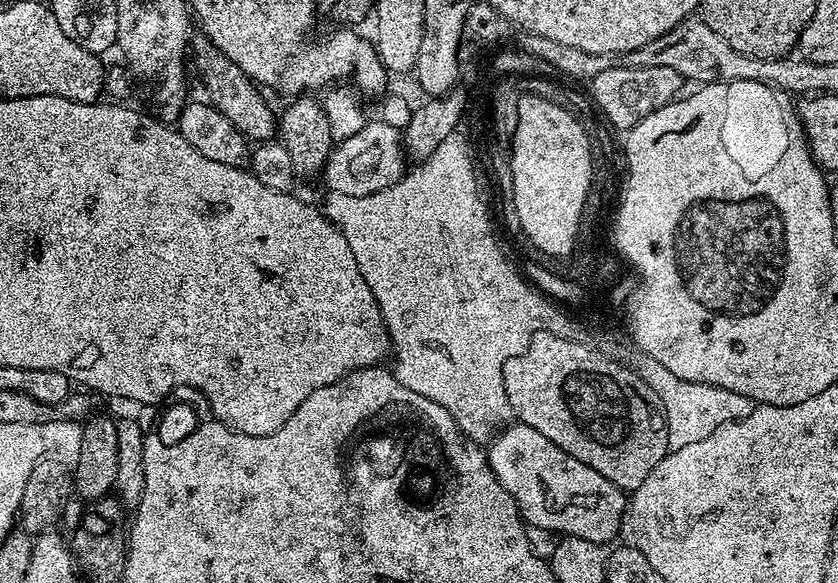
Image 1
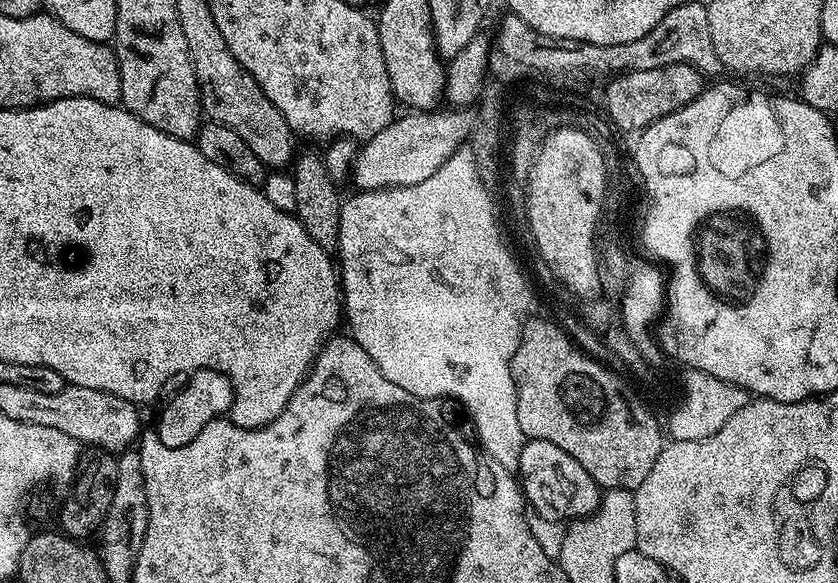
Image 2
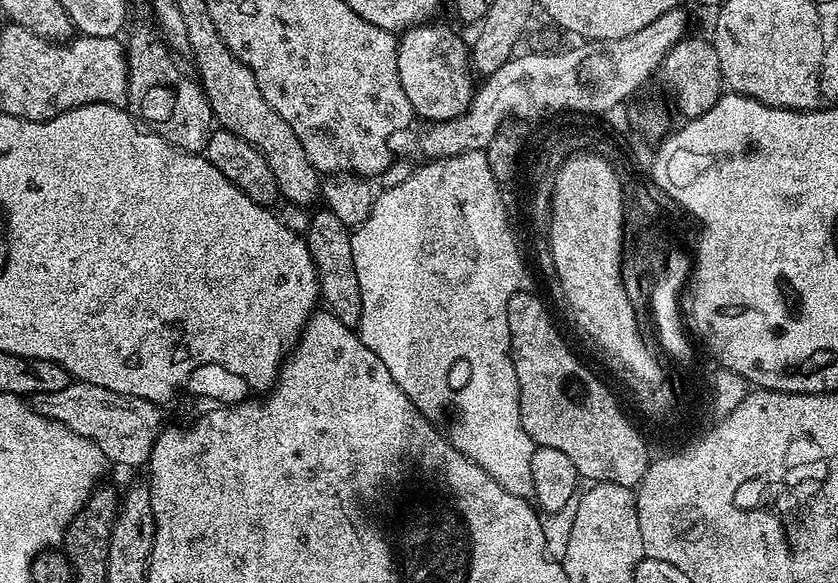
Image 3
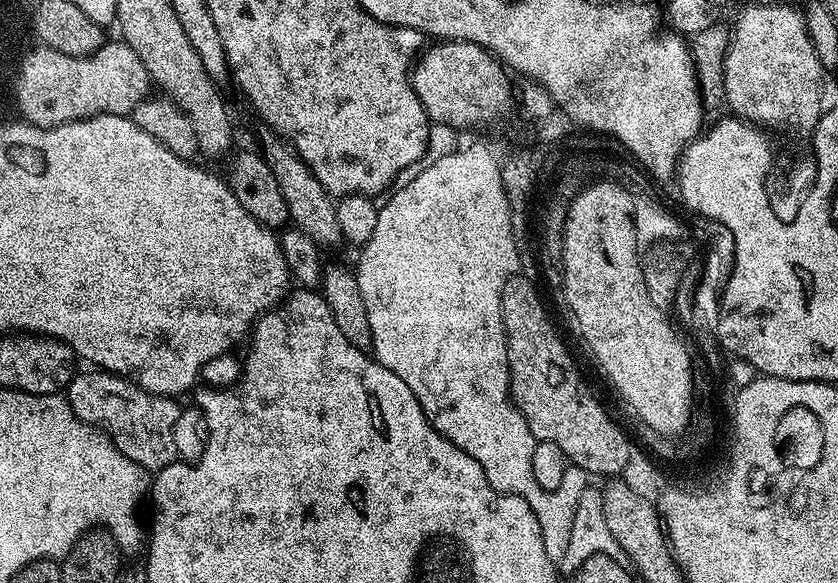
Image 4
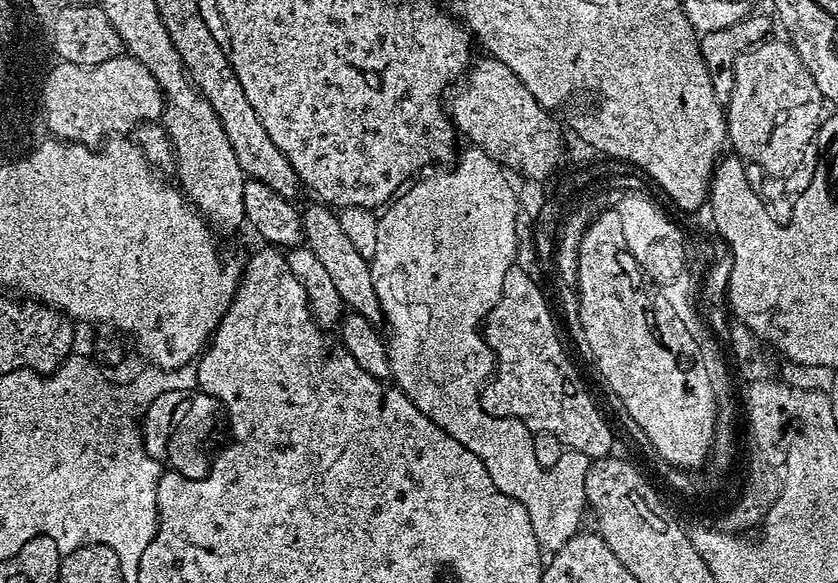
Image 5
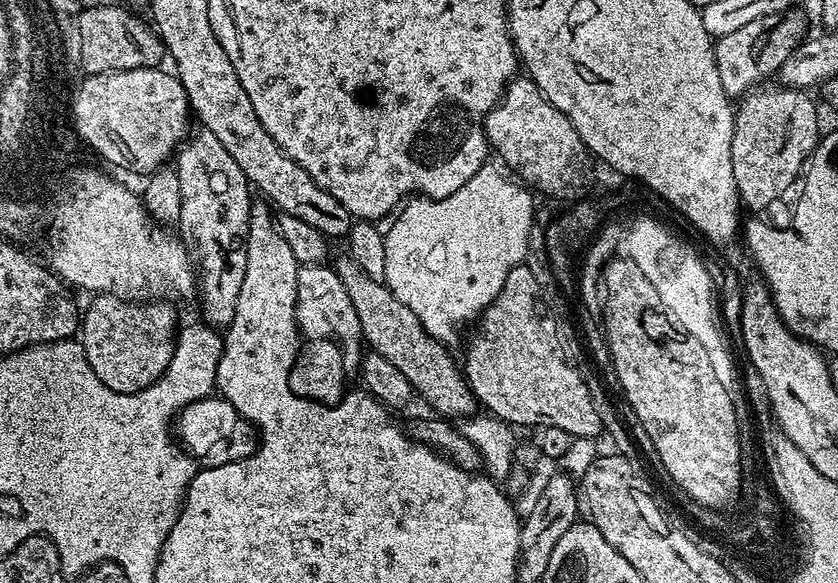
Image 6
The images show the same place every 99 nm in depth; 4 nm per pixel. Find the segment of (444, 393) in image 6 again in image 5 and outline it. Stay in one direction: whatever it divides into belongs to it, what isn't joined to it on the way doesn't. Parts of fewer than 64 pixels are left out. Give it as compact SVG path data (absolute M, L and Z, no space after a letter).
M323 202L315 203L310 205L308 209L305 207L302 212L304 244L310 250L314 250L314 255L321 260L322 266L334 282L334 290L338 290L344 305L363 318L373 322L379 321L382 311L378 294L374 290L371 263L366 258L362 258L362 254L358 254L358 250L354 250L346 230L342 230L339 215L329 205Z

